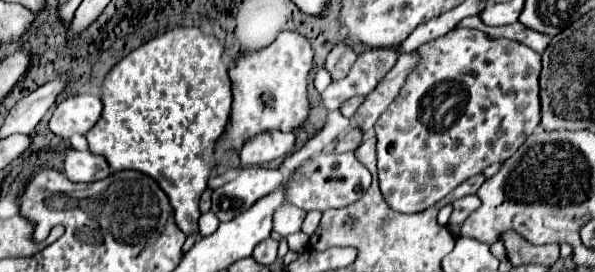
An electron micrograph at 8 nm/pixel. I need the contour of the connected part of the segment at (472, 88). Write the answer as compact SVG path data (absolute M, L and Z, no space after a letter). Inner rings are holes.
M453 29L445 37L419 47L421 63L407 77L401 95L375 125L379 187L387 205L399 213L419 213L433 207L465 179L493 163L509 159L539 127L539 71L541 57L533 49L509 41L489 39L477 29Z

